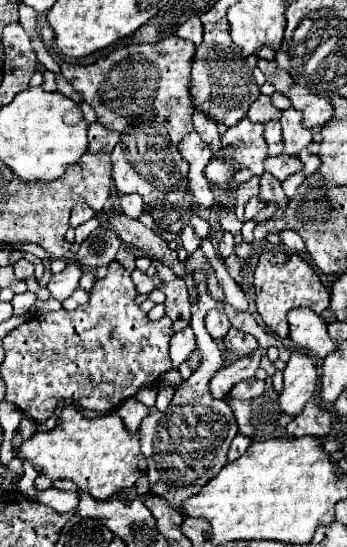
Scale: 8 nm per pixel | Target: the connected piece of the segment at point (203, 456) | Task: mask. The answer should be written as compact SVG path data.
M194 271L192 277L198 297L196 303L192 303L190 327L196 335L196 351L200 351L202 355L202 365L176 389L166 411L146 415L138 429L142 437L140 447L144 457L148 459L146 475L150 479L150 493L162 495L162 499L166 499L166 503L170 503L170 507L174 509L178 509L190 495L198 493L198 489L202 489L202 485L206 485L226 465L230 443L238 433L238 425L230 405L212 399L208 391L210 375L214 375L214 371L222 367L222 351L216 341L210 339L204 327L204 317L210 309L220 309L222 303L214 301L208 295L204 271Z

